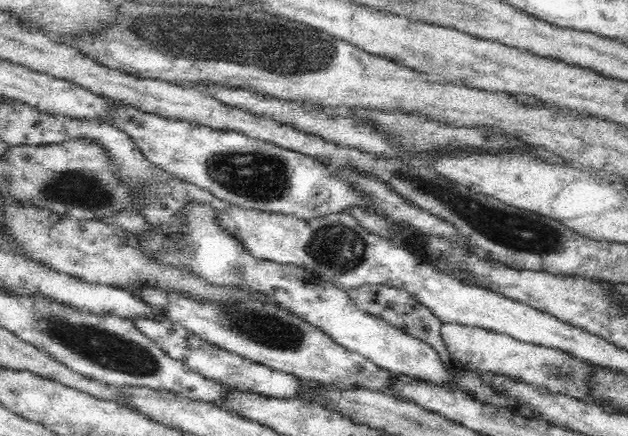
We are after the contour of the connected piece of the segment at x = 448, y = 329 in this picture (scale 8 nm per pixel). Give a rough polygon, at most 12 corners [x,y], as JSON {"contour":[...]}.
{"contour":[[443,324],[468,372],[590,401],[584,363],[477,326]]}

